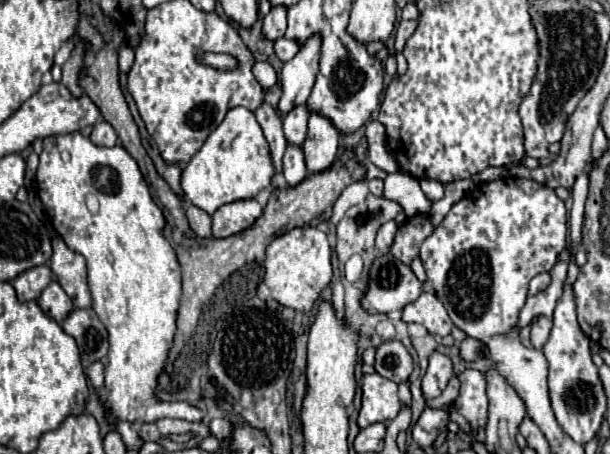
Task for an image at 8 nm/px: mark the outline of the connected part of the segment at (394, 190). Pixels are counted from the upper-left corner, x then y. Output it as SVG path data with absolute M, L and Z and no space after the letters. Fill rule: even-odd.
M402 172L388 174L388 178L384 180L384 198L398 202L404 208L408 218L416 214L422 214L422 216L430 214L432 202L428 200L420 184L414 182L410 174L402 174Z

